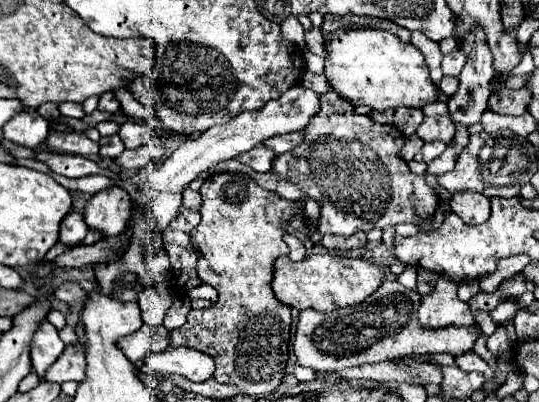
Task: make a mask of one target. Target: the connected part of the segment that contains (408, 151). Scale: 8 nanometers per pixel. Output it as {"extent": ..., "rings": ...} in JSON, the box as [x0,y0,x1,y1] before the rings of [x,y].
{"extent":[399,134,425,162],"rings":[[[411,134],[411,136],[407,136],[405,138],[405,146],[401,148],[401,152],[399,152],[399,156],[405,160],[405,162],[409,162],[409,160],[413,160],[413,156],[421,150],[421,146],[423,146],[425,142],[417,136],[417,134]]]}

